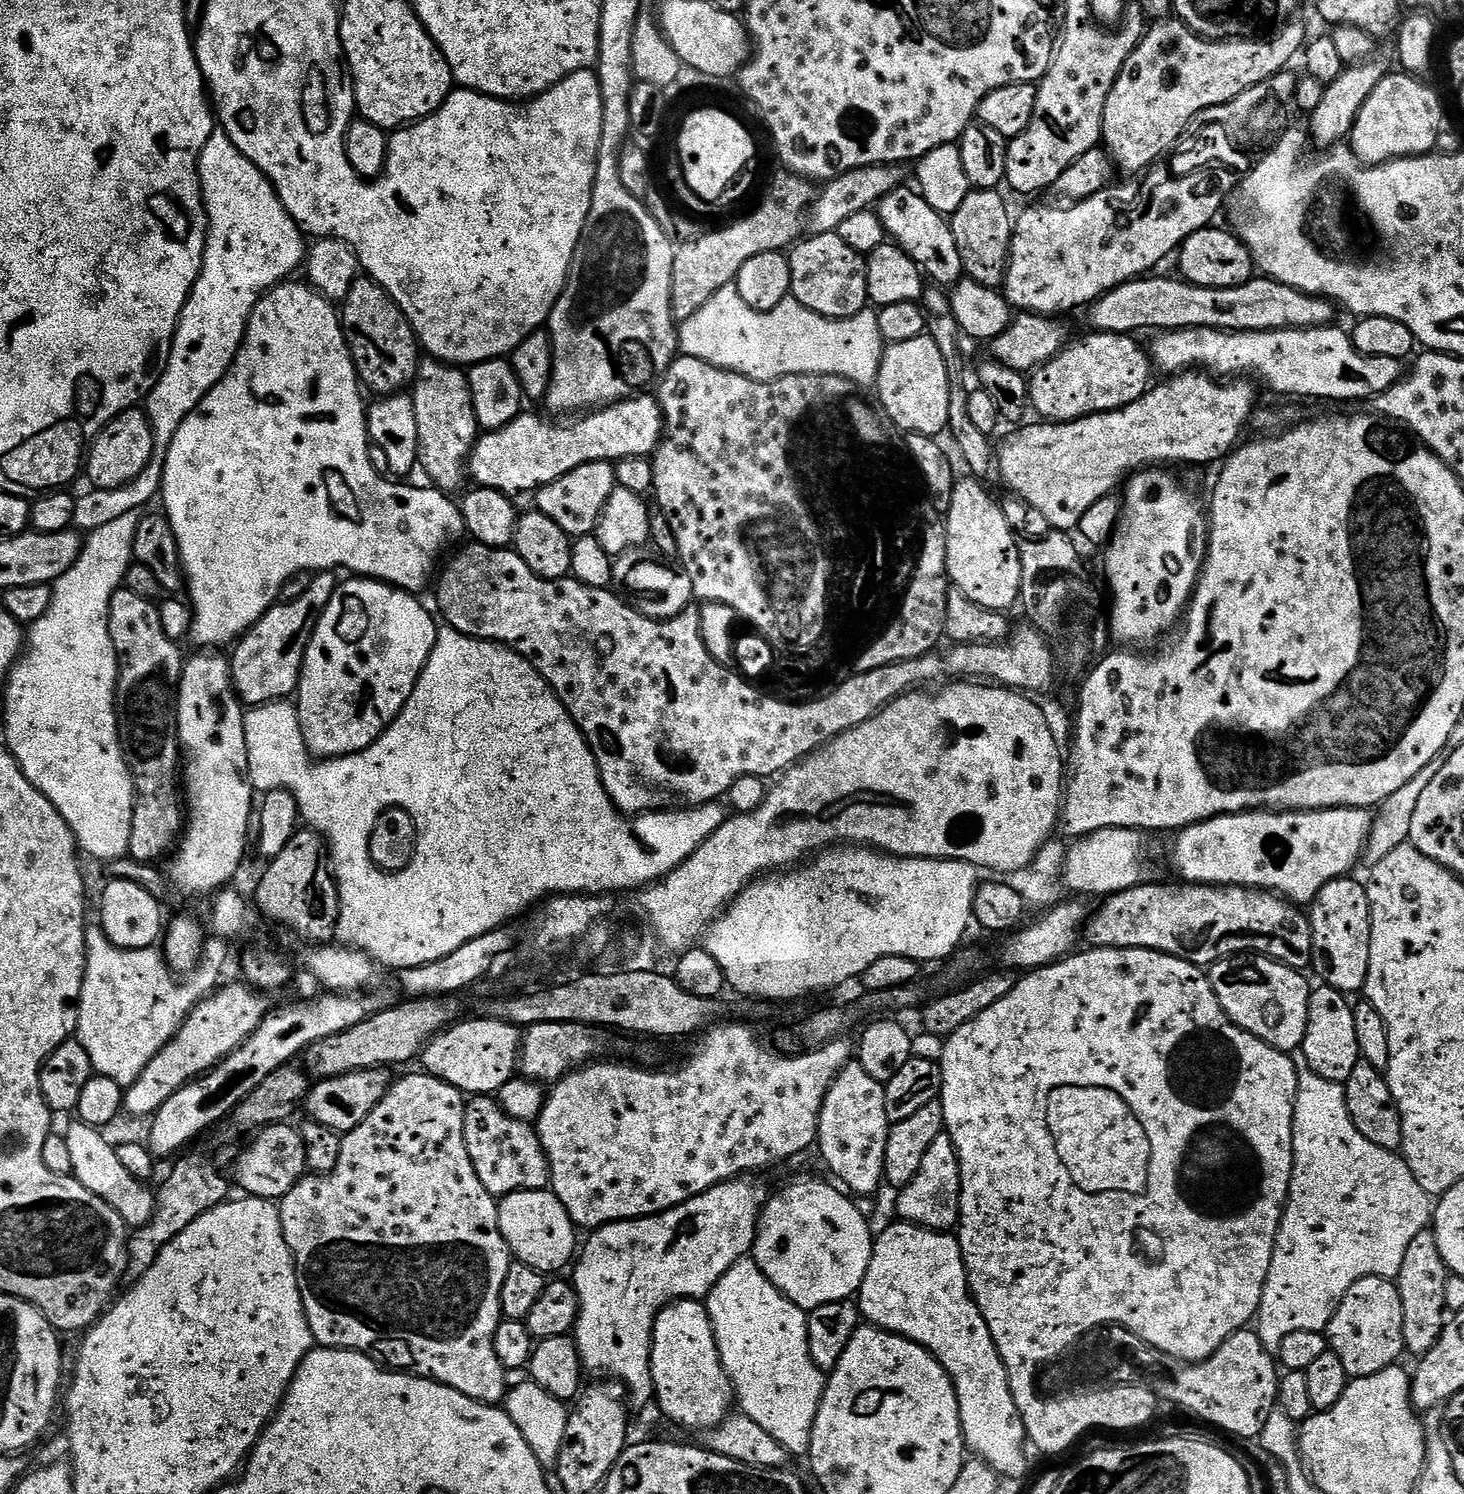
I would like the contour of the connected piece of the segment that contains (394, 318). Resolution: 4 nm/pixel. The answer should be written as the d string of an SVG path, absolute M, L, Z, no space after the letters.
M371 278L353 282L342 302L342 323L356 374L367 391L369 388L375 394L400 394L415 381L422 359L416 332L379 282Z

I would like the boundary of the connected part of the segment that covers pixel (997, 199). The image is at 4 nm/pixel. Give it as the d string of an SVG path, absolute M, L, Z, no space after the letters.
M977 188L969 190L962 206L950 217L954 242L958 242L958 254L962 257L964 276L978 282L987 288L999 289L1004 282L1004 275L1008 272L1008 255L1012 245L1013 213L1008 213L1008 204L1000 197L1001 193L994 188Z

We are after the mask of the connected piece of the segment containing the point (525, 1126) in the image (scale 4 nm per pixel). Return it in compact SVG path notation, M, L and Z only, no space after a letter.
M472 1096L465 1103L464 1141L466 1154L470 1154L470 1162L474 1162L474 1174L478 1174L478 1182L486 1186L491 1196L503 1198L515 1192L539 1192L549 1187L548 1159L542 1150L540 1135L529 1121L510 1118L510 1114L502 1110L499 1099L492 1096Z

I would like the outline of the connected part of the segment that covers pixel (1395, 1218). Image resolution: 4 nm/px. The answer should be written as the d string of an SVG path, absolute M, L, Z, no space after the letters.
M1297 1050L1291 1053L1291 1058L1296 1071L1300 1073L1298 1094L1294 1106L1294 1126L1292 1127L1292 1177L1288 1187L1288 1201L1284 1204L1280 1229L1272 1247L1270 1274L1266 1274L1260 1311L1254 1317L1254 1330L1260 1335L1262 1346L1266 1346L1266 1350L1273 1354L1279 1353L1282 1338L1286 1338L1286 1334L1294 1334L1294 1330L1324 1332L1329 1322L1334 1318L1342 1298L1346 1298L1346 1294L1350 1290L1350 1286L1354 1286L1354 1282L1371 1276L1395 1281L1397 1274L1402 1270L1402 1257L1406 1255L1406 1249L1410 1246L1410 1242L1414 1242L1414 1238L1418 1238L1418 1234L1426 1231L1434 1220L1433 1197L1429 1196L1426 1190L1422 1190L1422 1186L1418 1186L1418 1178L1414 1178L1414 1174L1405 1162L1403 1155L1399 1151L1382 1150L1382 1146L1374 1146L1374 1142L1370 1142L1370 1138L1362 1138L1362 1134L1358 1134L1358 1126L1354 1126L1354 1122L1348 1113L1344 1086L1330 1082L1319 1076L1317 1072L1309 1070L1303 1051Z

